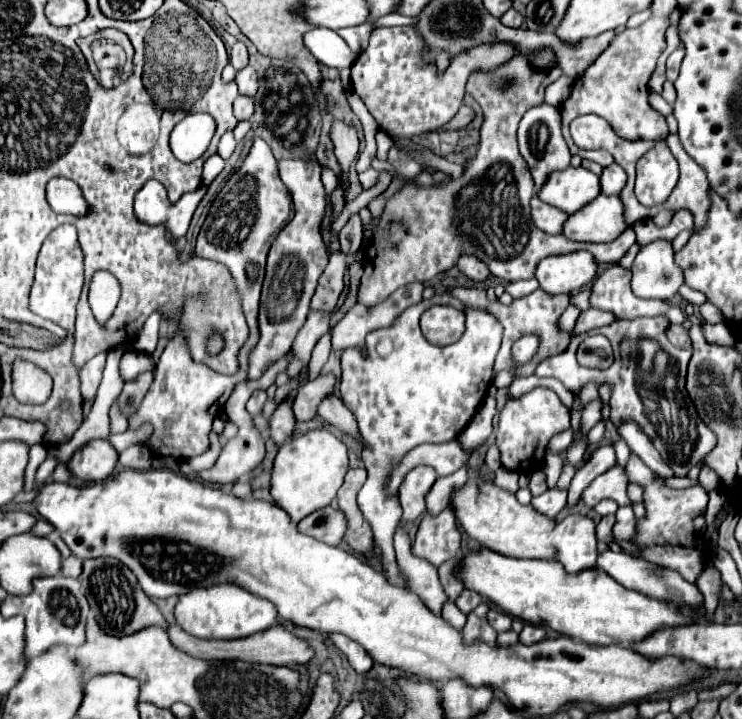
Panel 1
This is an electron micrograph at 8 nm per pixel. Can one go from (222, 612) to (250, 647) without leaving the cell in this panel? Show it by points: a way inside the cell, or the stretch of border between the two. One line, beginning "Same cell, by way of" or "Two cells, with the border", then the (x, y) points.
Two cells, with the border (176, 624), (186, 633), (198, 639), (234, 640), (250, 637), (250, 635), (270, 629), (270, 627), (275, 626), (279, 622)

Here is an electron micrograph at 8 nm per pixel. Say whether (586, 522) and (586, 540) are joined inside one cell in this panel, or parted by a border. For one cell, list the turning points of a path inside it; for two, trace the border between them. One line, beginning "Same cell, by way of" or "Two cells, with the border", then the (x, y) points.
Same cell, by way of (582, 531)

